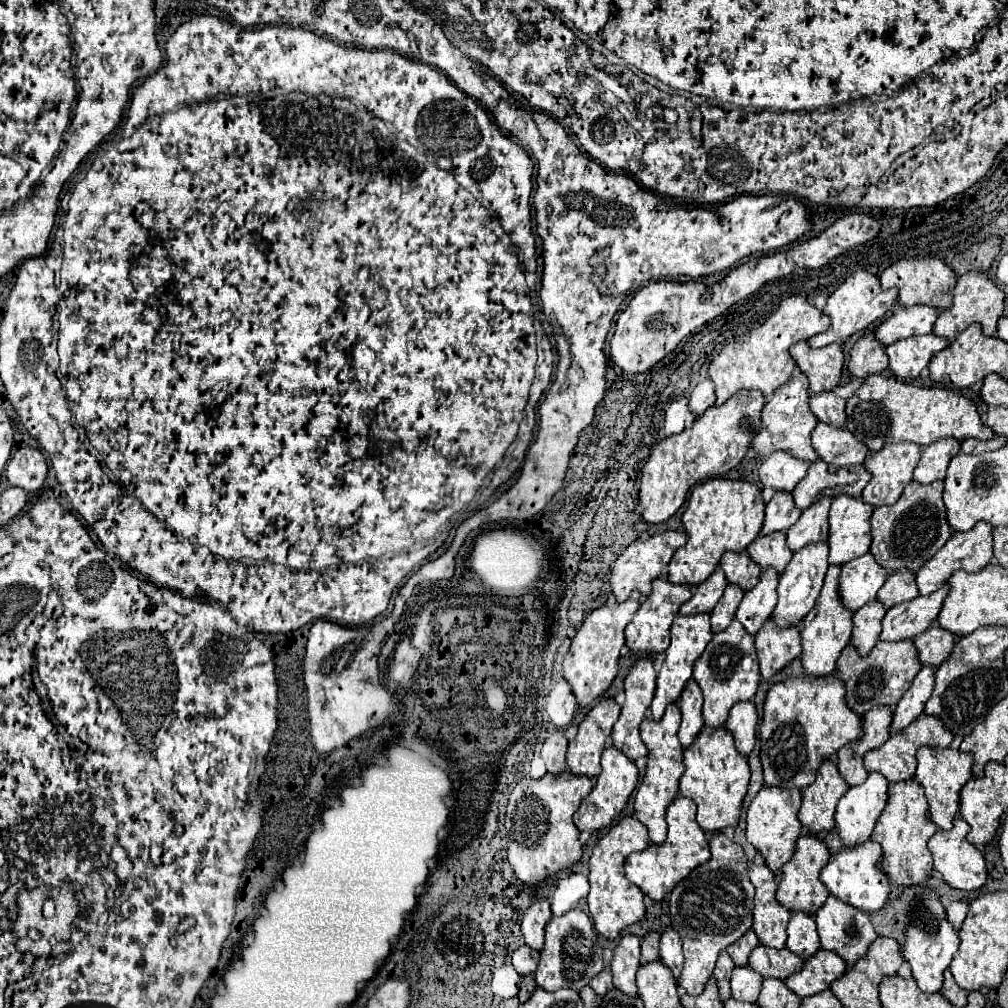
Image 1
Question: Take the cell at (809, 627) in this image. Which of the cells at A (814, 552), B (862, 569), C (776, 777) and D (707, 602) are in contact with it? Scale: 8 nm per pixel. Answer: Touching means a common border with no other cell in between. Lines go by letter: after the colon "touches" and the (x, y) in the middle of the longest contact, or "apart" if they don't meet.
A: touches (817, 597)
B: touches (837, 593)
C: touches (818, 677)
D: apart

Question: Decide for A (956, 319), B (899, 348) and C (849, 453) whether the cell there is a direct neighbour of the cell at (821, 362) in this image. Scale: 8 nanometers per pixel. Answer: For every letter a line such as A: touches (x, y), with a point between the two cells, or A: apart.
A: apart
B: apart
C: apart

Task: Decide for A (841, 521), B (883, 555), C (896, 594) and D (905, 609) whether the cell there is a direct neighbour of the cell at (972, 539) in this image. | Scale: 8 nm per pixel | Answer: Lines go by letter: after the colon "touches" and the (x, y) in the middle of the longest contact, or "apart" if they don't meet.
A: apart
B: touches (936, 552)
C: touches (916, 584)
D: touches (933, 591)

